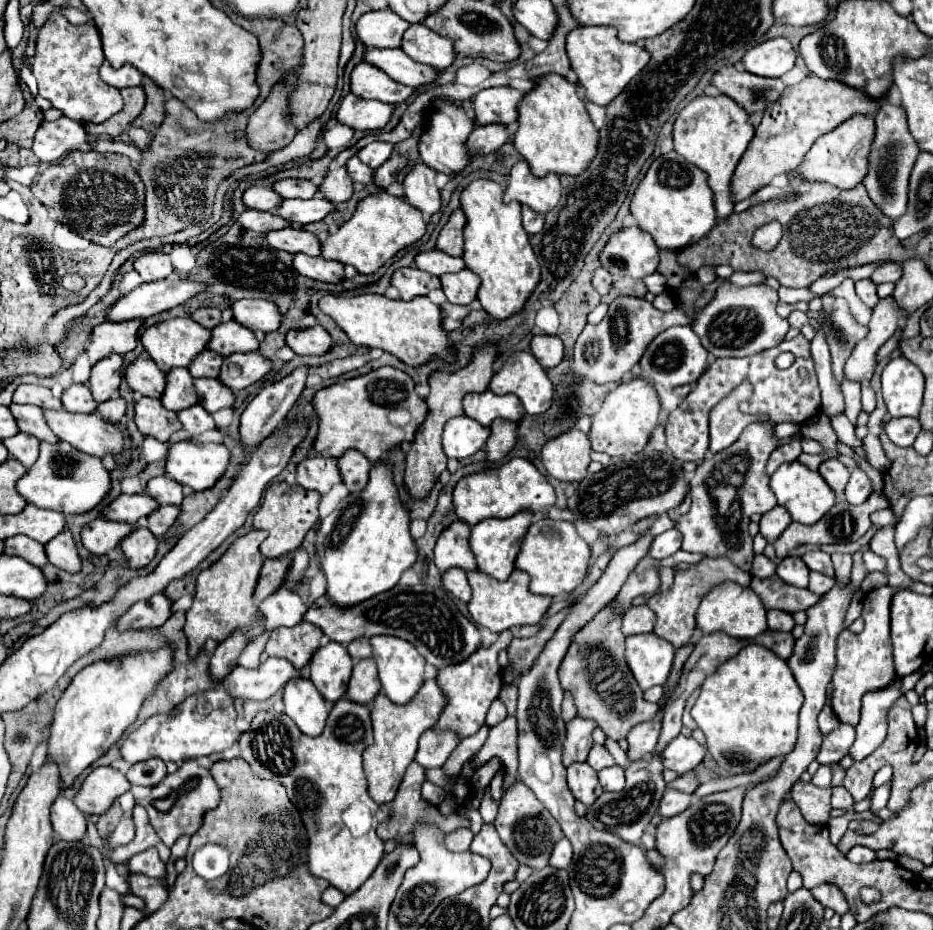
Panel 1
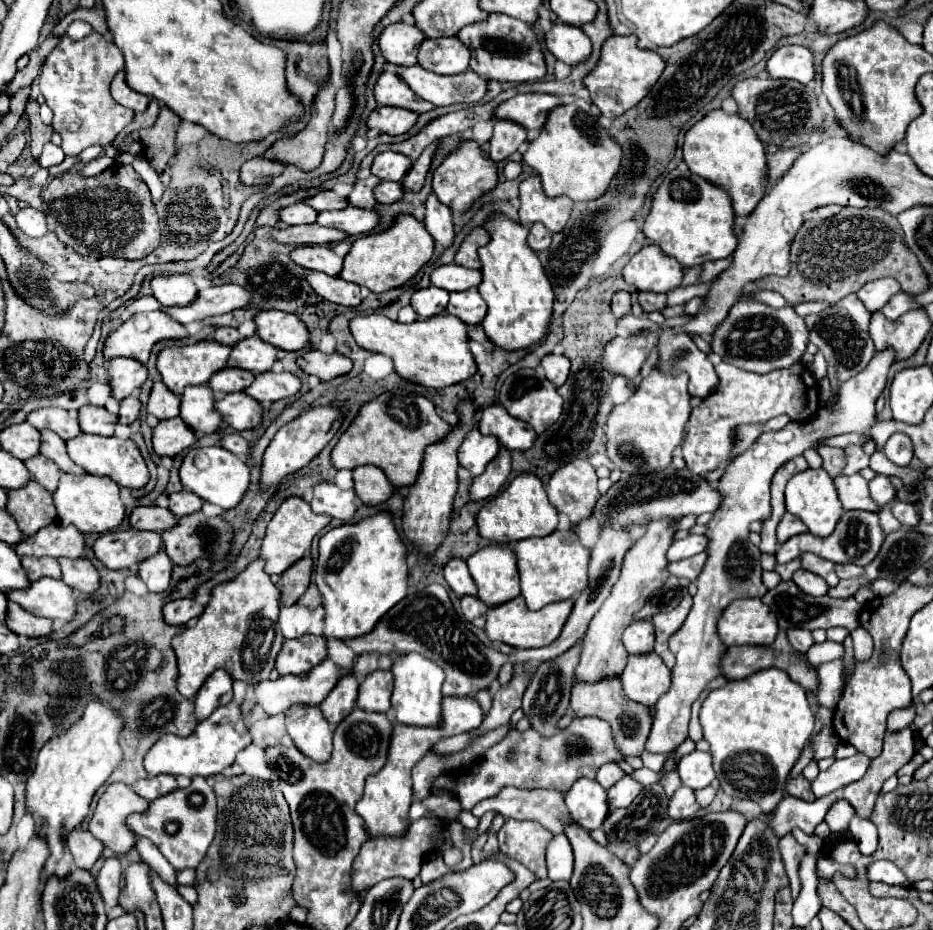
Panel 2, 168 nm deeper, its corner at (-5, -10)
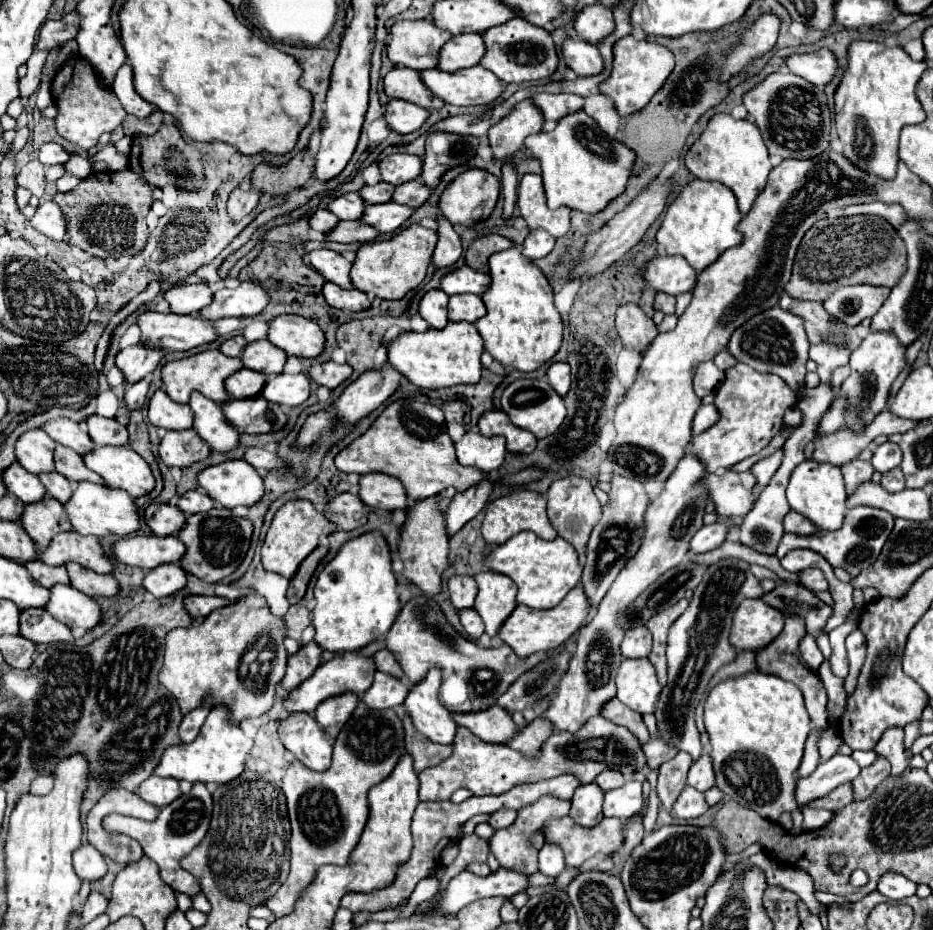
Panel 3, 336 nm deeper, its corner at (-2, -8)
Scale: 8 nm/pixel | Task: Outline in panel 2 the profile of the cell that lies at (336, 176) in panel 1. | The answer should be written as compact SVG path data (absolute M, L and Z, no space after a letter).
M370 176L368 180L356 180L356 186L352 190L352 194L348 196L352 206L360 206L360 208L374 208L376 206L376 198L374 198L374 188L380 184L380 178Z

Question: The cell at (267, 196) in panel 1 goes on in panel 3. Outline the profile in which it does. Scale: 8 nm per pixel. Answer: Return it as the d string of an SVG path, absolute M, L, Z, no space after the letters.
M317 210L315 214L309 216L309 226L311 226L313 230L317 230L317 232L323 232L323 234L329 232L337 222L339 222L339 218L333 216L333 214L327 212L327 210Z

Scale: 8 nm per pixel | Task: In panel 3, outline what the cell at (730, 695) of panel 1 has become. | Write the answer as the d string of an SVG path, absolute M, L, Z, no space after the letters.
M749 672L739 678L719 682L705 700L705 728L711 742L711 758L717 788L745 808L753 808L765 820L777 822L783 812L799 812L795 802L795 772L803 756L803 744L811 732L811 720L797 686L773 674Z

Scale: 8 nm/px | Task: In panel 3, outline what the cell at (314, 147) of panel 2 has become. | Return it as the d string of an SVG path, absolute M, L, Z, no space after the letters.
M305 148L283 166L261 162L253 170L251 182L255 188L263 190L265 194L279 196L279 194L285 194L289 188L305 186L307 180L313 176L313 164L315 164L315 158L309 154L309 148Z

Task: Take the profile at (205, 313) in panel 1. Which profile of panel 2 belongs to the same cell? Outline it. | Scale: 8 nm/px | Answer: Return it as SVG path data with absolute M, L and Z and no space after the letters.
M216 328L216 332L214 332L214 340L216 340L218 344L234 346L236 342L242 340L242 336L240 336L238 330L234 330L234 328Z

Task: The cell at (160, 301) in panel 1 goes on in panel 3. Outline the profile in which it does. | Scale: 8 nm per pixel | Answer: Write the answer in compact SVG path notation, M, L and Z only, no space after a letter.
M241 282L237 288L223 288L213 294L213 302L205 312L199 312L205 320L219 320L227 316L243 318L255 316L267 306L267 294L259 284Z

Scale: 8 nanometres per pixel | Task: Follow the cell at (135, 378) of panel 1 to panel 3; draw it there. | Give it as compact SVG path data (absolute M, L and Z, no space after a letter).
M155 390L155 394L149 400L149 422L165 430L191 428L193 412L187 404L173 402L163 390Z

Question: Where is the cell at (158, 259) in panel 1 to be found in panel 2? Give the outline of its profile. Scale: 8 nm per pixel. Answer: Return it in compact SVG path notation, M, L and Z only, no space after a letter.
M186 274L172 276L156 276L152 280L154 298L170 308L170 306L188 306L198 298L198 288Z

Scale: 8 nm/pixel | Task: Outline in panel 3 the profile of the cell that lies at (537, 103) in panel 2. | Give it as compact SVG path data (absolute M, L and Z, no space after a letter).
M533 94L531 102L537 104L537 108L541 108L541 112L545 114L545 120L559 120L565 114L577 112L583 108L583 98L575 96L575 94Z

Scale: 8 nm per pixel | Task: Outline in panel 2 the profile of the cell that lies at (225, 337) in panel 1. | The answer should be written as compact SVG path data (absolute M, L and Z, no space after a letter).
M258 336L244 338L236 346L232 346L228 366L250 370L254 374L262 374L262 372L272 370L274 362L276 362L276 354L278 354L278 348L270 346L268 342L260 340Z

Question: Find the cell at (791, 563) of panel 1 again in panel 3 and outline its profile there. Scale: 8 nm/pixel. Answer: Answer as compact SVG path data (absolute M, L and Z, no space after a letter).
M817 568L801 570L797 576L799 576L799 584L805 586L807 590L811 590L811 592L823 592L823 590L827 590L827 580L825 580L823 572L819 572Z

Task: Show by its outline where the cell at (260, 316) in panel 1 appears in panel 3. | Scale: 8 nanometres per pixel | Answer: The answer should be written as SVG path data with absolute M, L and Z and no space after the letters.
M281 314L269 322L267 340L289 356L313 358L323 352L325 336L313 320L295 314Z

